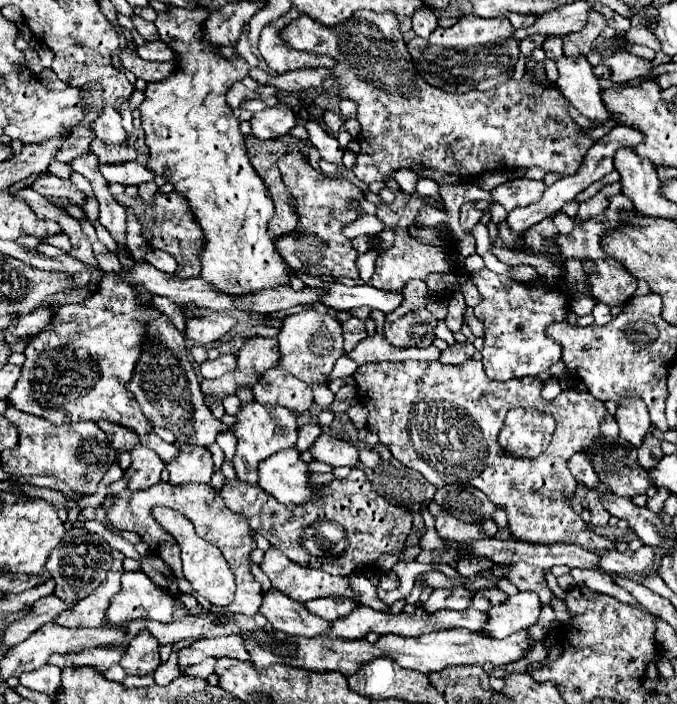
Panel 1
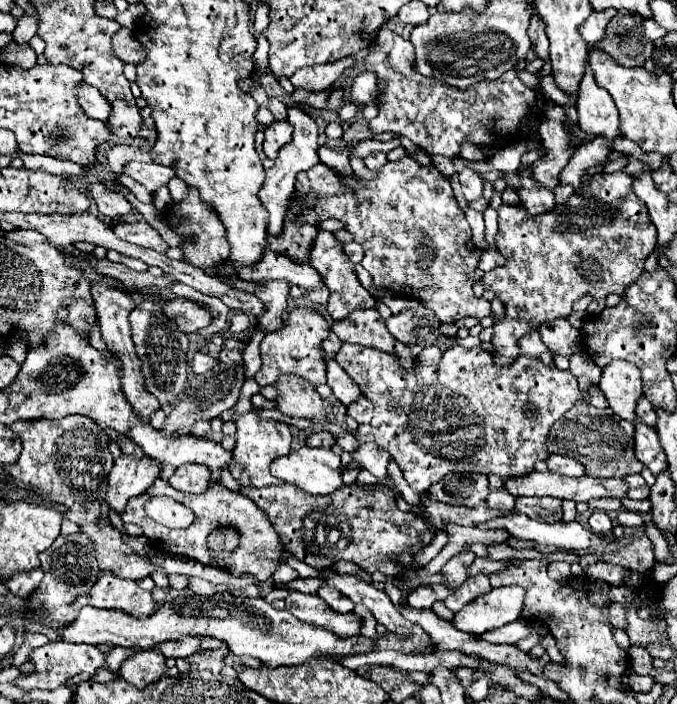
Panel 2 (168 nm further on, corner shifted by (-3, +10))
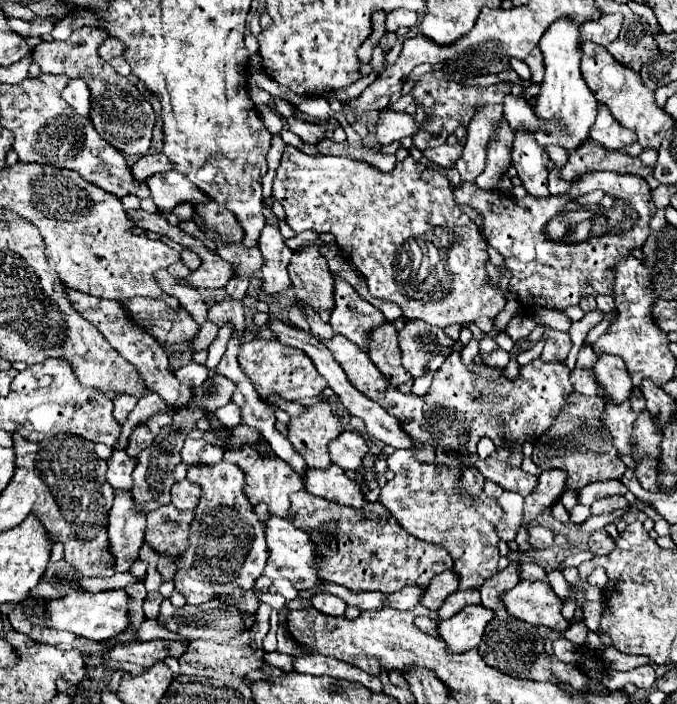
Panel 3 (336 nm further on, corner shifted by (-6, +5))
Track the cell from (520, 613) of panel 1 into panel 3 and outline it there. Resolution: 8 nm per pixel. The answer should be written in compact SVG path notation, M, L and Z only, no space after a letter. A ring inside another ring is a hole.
M468 605L454 617L438 623L438 637L446 643L448 653L462 653L478 647L492 611L480 605Z

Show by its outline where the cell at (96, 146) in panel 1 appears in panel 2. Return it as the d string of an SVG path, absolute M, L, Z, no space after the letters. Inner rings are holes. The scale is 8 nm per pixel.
M115 144L107 150L105 154L107 158L107 164L109 168L115 172L115 174L121 174L125 162L131 162L131 160L139 160L139 162L149 162L151 156L147 152L143 152L141 148L135 148L135 146L127 146L127 144Z

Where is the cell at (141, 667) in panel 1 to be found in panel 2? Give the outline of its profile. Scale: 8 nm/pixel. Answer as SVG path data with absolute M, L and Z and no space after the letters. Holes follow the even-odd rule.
M159 648L135 652L119 668L121 678L137 688L145 688L147 684L157 682L165 674L165 670L165 656L159 652Z

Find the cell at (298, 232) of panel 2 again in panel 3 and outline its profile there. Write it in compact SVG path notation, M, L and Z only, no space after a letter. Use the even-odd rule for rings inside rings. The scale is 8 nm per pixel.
M318 245L294 253L292 263L288 263L288 275L296 297L312 305L320 319L328 323L334 309L334 275L318 253Z

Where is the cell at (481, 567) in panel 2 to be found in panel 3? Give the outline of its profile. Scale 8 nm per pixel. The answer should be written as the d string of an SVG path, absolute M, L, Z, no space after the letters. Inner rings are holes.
M522 563L522 567L520 567L520 575L522 575L522 579L530 579L530 581L546 581L548 583L548 573L540 567L540 565L536 565L536 563Z

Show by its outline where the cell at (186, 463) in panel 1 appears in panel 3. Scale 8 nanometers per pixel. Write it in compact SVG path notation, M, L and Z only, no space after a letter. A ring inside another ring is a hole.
M184 479L172 487L172 505L178 511L192 511L200 501L200 485Z

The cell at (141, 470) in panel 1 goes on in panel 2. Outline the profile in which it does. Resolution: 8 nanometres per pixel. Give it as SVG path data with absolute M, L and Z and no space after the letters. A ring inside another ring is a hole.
M119 456L109 472L107 486L107 504L123 514L125 504L131 496L143 494L159 476L159 466L151 456L135 458L135 456Z

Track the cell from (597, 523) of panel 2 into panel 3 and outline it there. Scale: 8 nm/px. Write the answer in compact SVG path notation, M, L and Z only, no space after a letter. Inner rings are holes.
M598 529L598 531L594 531L594 533L590 535L588 545L590 545L590 551L592 551L594 555L608 555L608 553L616 547L616 541L614 541L614 537L610 537L604 529Z

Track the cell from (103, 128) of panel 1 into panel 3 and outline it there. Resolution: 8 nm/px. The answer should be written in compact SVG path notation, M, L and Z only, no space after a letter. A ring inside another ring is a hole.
M70 79L68 85L62 91L62 99L70 107L74 107L74 111L78 115L88 117L88 111L90 111L90 89L84 83L84 79Z

